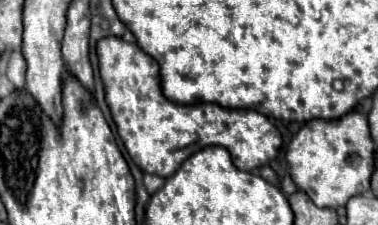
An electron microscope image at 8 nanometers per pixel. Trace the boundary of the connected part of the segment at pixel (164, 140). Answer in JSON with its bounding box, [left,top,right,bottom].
[96,39,282,179]

